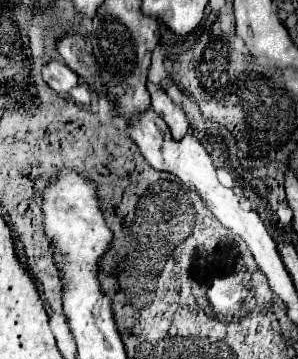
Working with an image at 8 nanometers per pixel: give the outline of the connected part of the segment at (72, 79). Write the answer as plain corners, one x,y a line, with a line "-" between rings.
54,58
42,66
42,78
52,90
56,90
60,94
66,94
70,88
78,86
78,76
58,58

